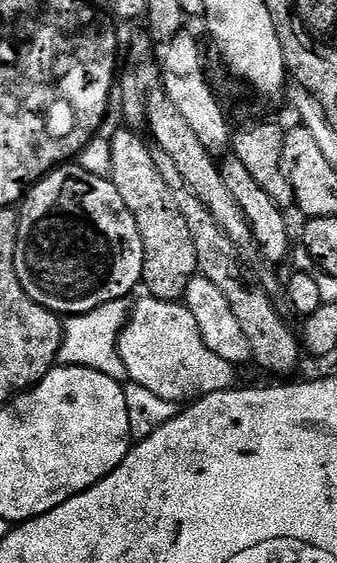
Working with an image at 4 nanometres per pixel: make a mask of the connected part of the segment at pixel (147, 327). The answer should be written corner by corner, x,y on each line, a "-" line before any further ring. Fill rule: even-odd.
143,295
139,302
134,302
131,318
119,336
119,354
128,378
153,391
153,395
161,395
161,399
194,403
201,397
224,393
237,385
236,366
209,349
203,341
197,319
193,319
193,311
177,301
162,301

